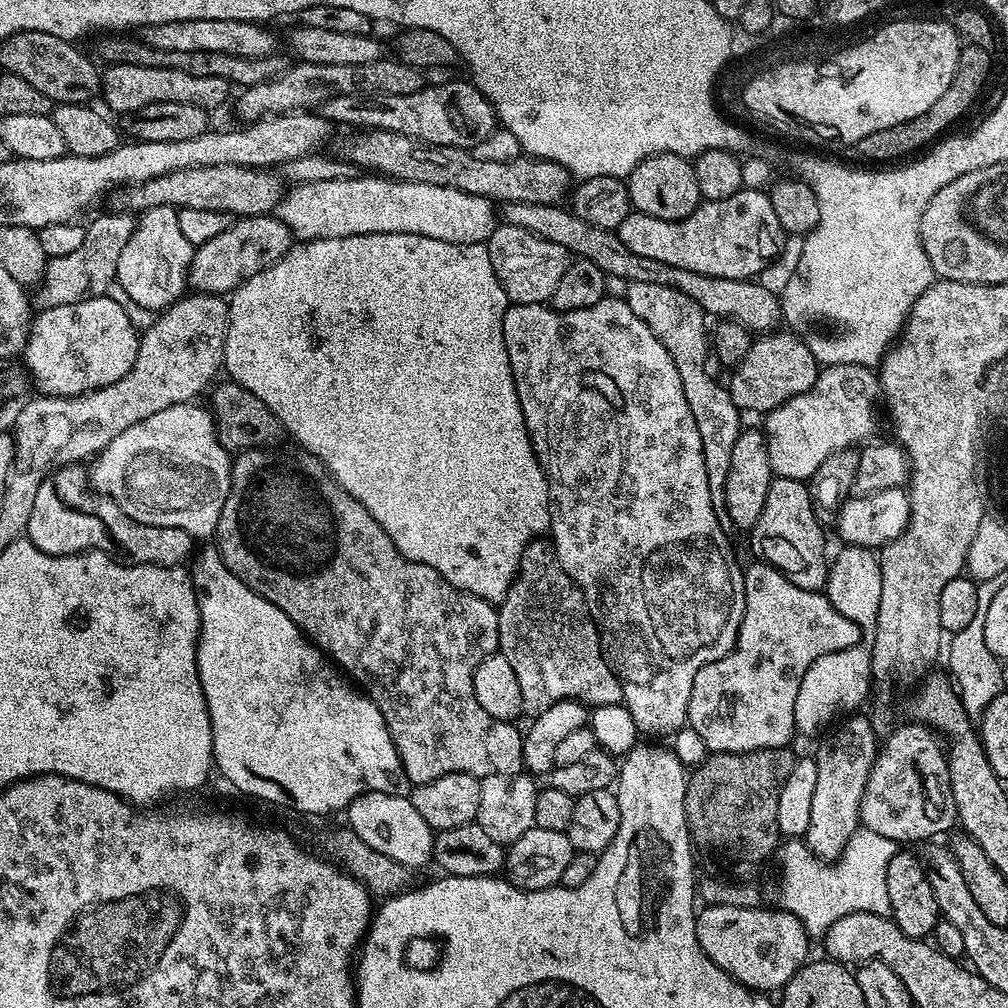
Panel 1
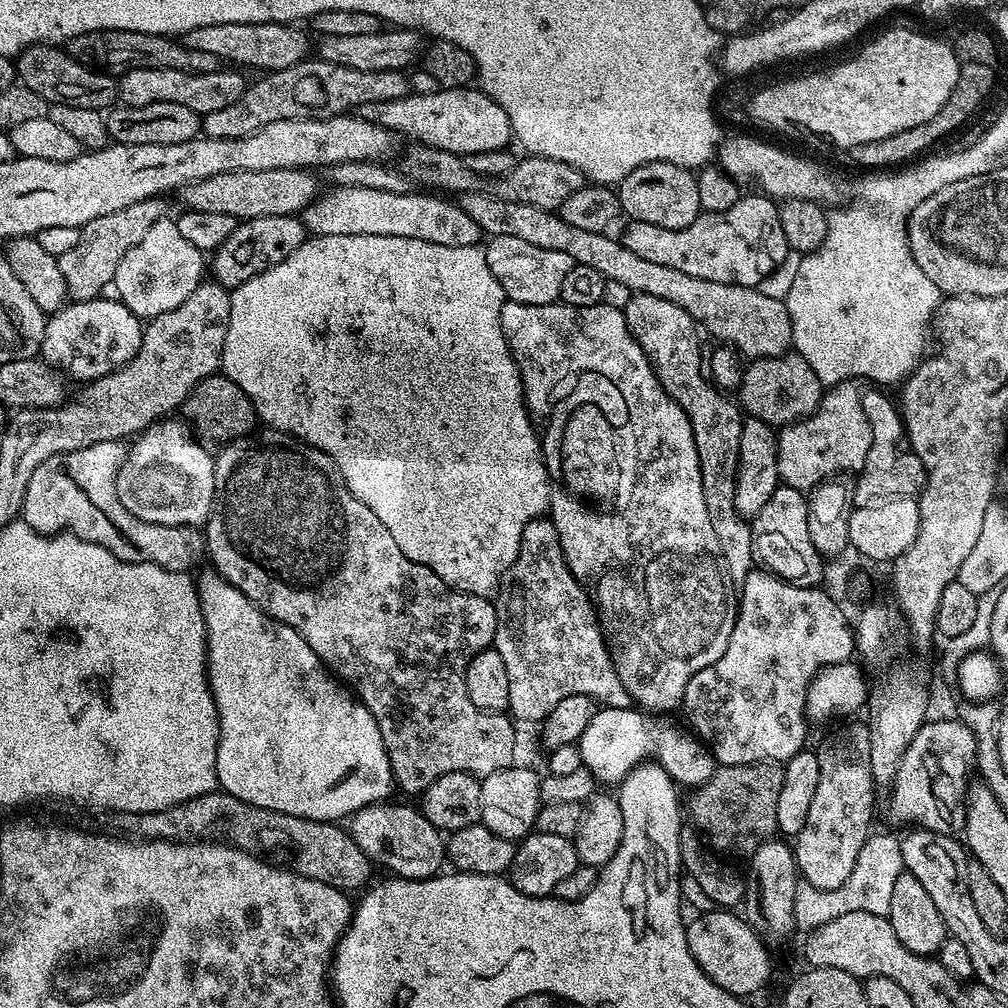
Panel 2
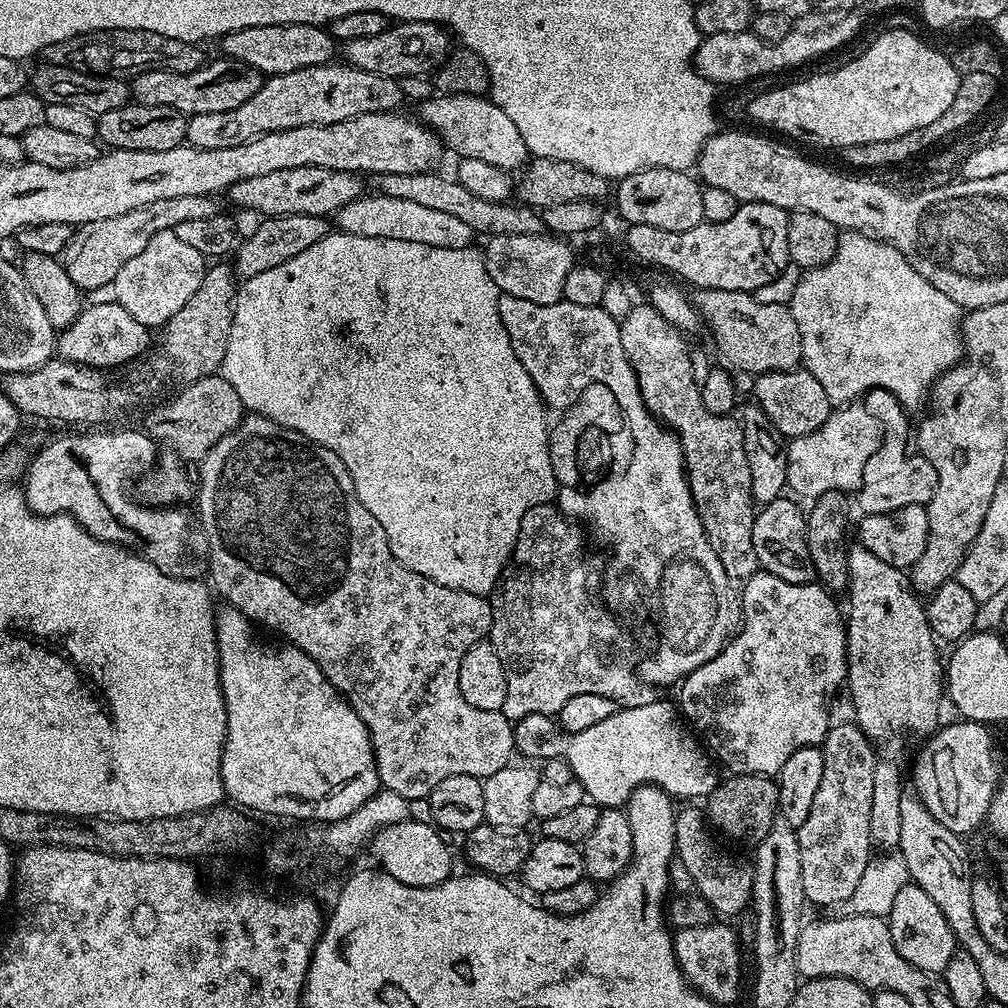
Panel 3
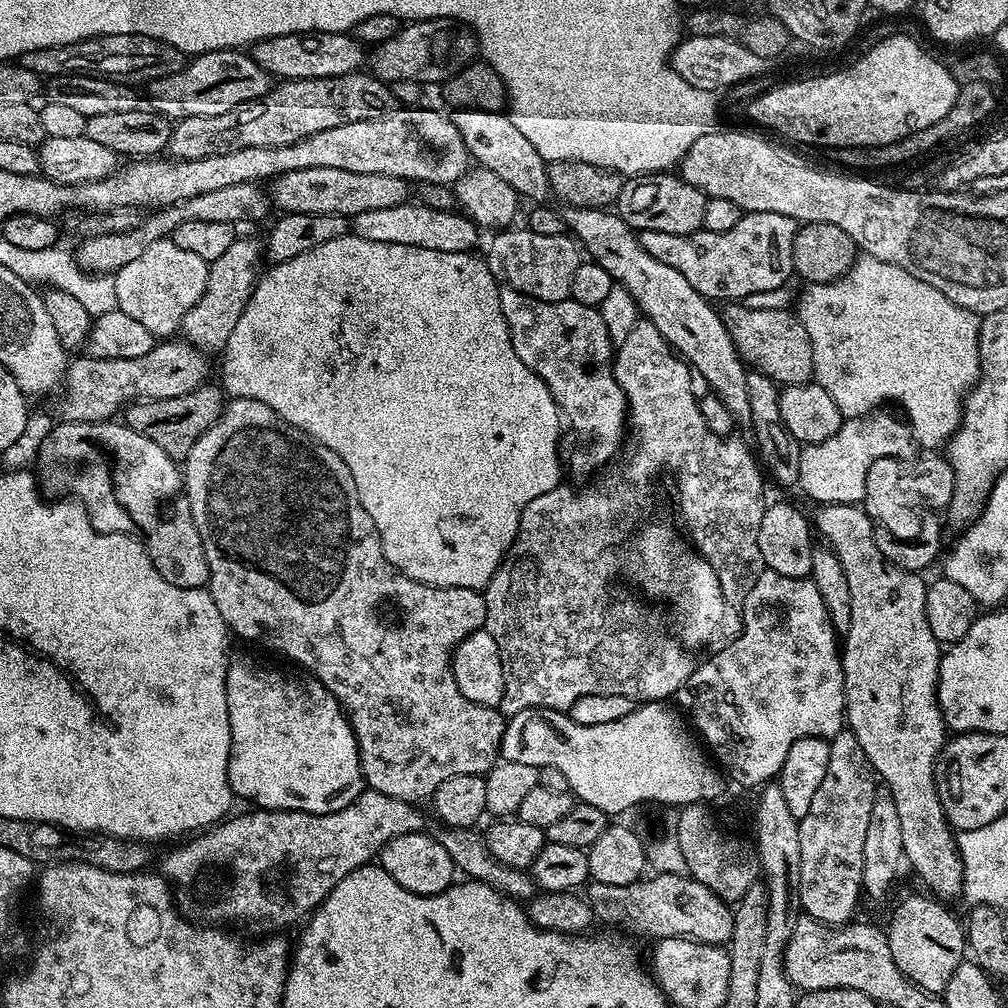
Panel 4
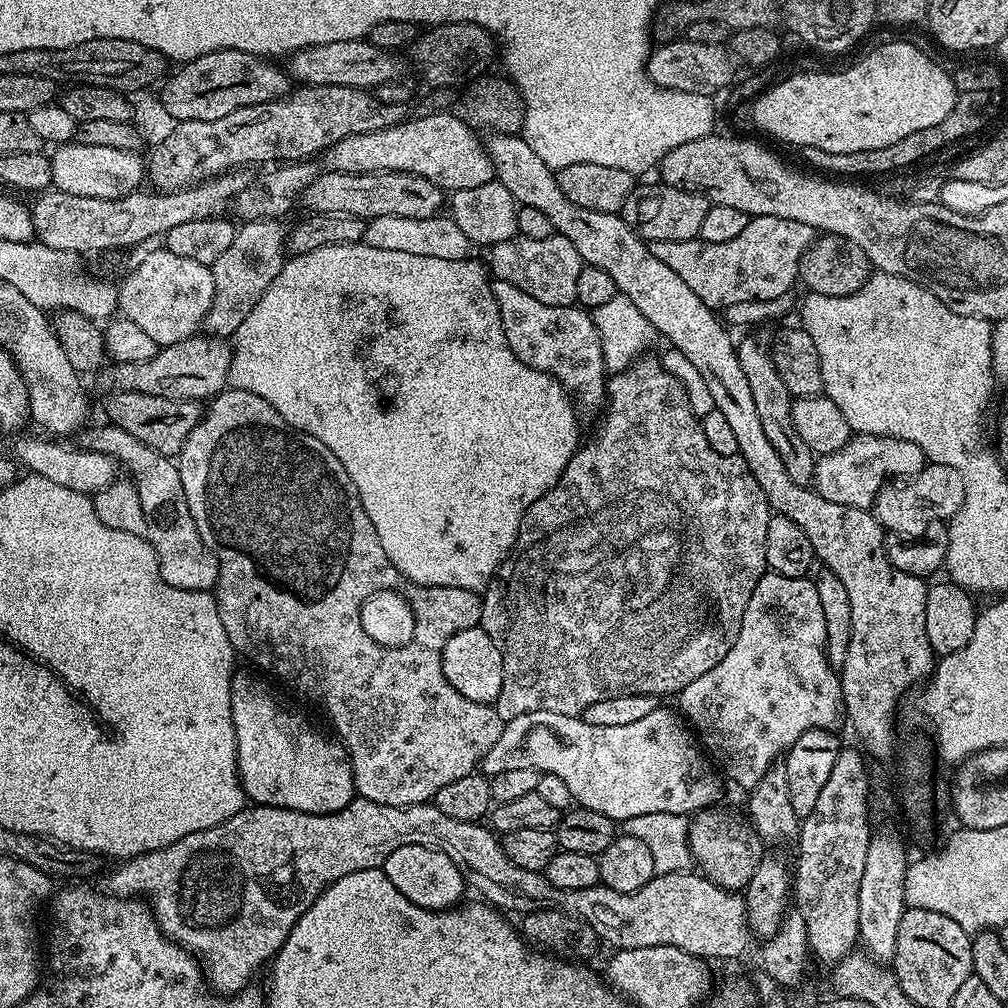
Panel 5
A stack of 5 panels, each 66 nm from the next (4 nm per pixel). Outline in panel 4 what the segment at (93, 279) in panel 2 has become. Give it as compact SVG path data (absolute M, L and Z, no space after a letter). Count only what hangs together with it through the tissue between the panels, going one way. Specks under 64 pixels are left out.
M259 183L235 184L226 186L222 190L210 190L210 194L198 194L194 198L171 206L159 207L153 216L144 219L135 228L126 232L106 232L96 236L84 238L76 257L80 269L92 275L111 275L126 266L129 262L139 257L151 242L164 237L171 237L172 232L182 226L187 220L198 222L226 222L227 224L239 225L239 220L249 216L252 220L260 220L270 209L270 196L267 191L263 192Z

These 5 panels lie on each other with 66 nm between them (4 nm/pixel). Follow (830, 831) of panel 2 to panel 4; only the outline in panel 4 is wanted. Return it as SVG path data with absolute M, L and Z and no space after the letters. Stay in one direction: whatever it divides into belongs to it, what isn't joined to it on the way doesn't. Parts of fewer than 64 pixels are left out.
M842 730L831 737L828 745L830 746L830 762L826 766L826 775L822 777L822 782L810 801L810 814L806 814L799 820L798 843L802 845L802 858L798 874L798 895L801 909L807 915L813 916L818 923L843 926L853 919L852 911L855 910L856 903L862 900L864 887L862 849L866 843L870 809L874 807L876 801L878 777L872 770L870 758L866 758L862 746L858 746L858 738L854 738L850 730Z

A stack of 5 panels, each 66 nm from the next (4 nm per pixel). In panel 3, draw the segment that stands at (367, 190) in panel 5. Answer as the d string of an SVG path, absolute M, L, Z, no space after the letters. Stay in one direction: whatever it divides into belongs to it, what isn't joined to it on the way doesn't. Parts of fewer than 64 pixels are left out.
M294 166L290 170L274 170L259 178L242 178L226 189L226 197L232 204L248 212L261 212L264 218L279 218L290 214L331 217L342 206L365 195L366 184L355 172L339 172L322 166Z

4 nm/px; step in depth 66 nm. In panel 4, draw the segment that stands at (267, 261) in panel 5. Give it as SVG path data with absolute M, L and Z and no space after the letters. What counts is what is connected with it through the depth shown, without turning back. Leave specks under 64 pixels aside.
M237 238L217 260L208 266L209 277L206 278L205 292L190 311L185 314L182 325L182 336L187 343L200 349L205 354L223 353L230 330L238 323L243 308L251 297L258 279L256 267L262 260L262 244L256 240Z

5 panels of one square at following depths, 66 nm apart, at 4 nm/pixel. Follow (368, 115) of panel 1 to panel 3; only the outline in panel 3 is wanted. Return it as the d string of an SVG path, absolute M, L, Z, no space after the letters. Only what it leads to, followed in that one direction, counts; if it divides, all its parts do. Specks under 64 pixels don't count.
M435 94L419 105L419 119L435 132L449 149L457 152L460 158L478 158L490 162L492 166L509 170L523 169L529 163L530 153L518 126L510 122L509 116L487 95L471 96Z

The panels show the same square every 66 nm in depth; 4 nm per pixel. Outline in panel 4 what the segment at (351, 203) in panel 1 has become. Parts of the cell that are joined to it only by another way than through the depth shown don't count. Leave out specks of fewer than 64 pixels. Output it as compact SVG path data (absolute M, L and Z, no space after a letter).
M405 202L398 206L386 206L386 210L366 210L364 214L358 214L354 217L355 234L373 242L405 243L406 246L425 247L429 250L472 252L476 248L478 228L467 216L447 208L430 208L423 202L412 203Z

